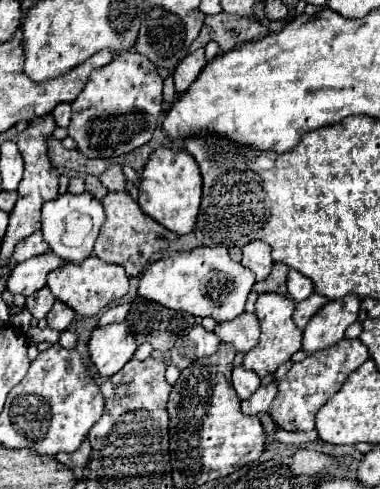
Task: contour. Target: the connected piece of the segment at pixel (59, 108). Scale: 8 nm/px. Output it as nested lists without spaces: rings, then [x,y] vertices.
[[[70,103],[56,105],[54,111],[52,111],[52,115],[54,115],[58,127],[68,127],[68,123],[70,123]]]

